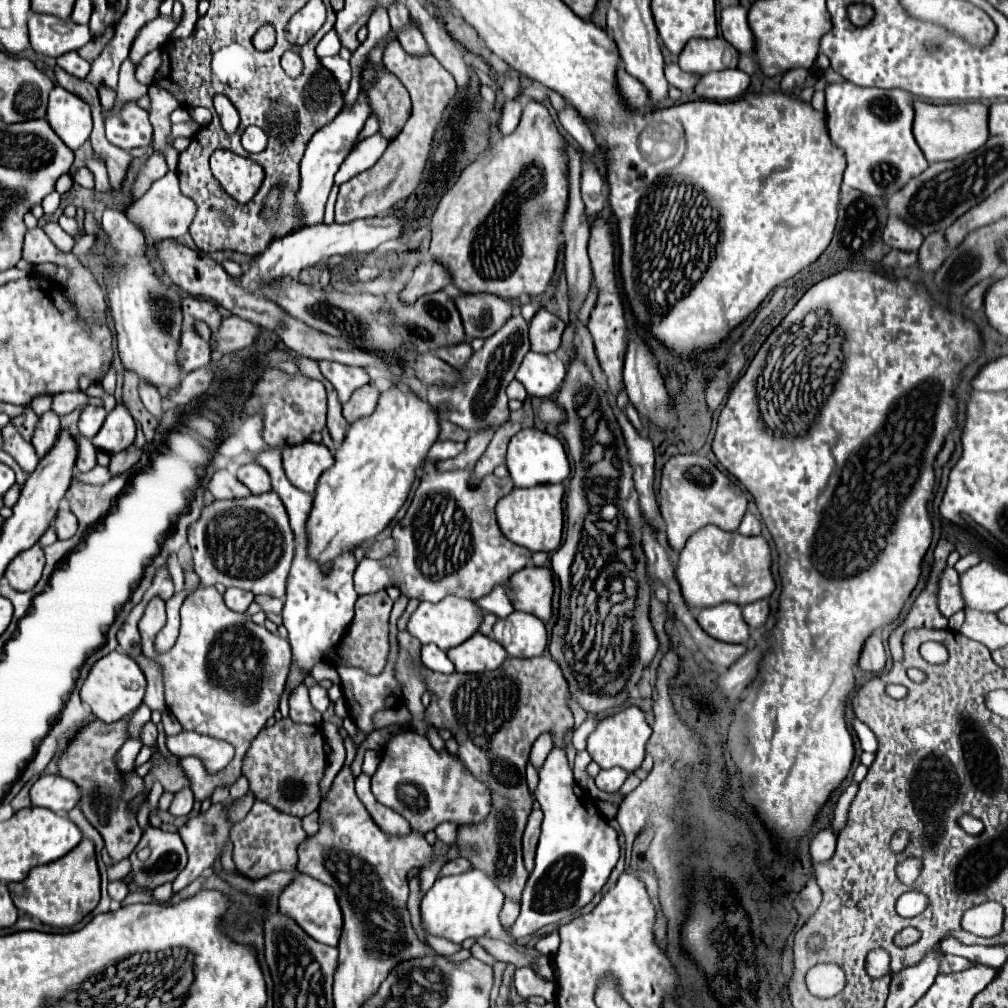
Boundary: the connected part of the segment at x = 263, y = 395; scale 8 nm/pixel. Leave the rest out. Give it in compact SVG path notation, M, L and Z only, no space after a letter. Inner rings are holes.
M267 368L265 376L257 382L247 412L263 408L263 440L269 446L295 446L311 438L313 432L325 430L327 420L327 394L319 380L311 380L303 374L287 374L279 368Z

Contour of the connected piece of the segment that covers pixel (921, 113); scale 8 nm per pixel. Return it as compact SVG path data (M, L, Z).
M915 100L915 122L913 136L923 150L929 164L941 160L955 160L957 156L965 156L975 152L987 142L987 106L981 102L965 102L965 104L945 104L935 106L921 100Z

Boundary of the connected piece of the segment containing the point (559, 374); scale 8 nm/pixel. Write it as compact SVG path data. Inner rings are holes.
M527 352L517 370L517 380L525 386L529 396L551 398L559 390L565 374L567 368L557 352L549 354Z

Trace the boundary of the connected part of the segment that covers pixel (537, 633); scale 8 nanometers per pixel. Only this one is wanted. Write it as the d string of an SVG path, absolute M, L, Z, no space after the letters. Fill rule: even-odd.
M513 612L497 620L493 638L515 658L535 658L547 650L549 636L545 624L527 612Z

